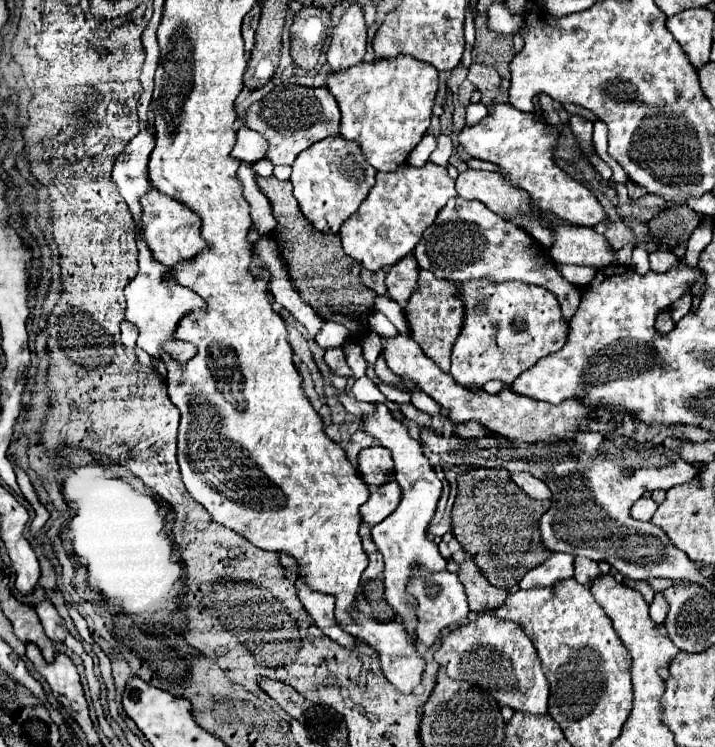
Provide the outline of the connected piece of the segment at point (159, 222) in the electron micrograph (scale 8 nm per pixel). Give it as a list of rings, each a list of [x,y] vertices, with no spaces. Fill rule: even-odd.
[[[154,186],[148,194],[142,196],[142,236],[146,244],[150,246],[154,258],[168,268],[172,268],[180,260],[190,260],[196,256],[200,250],[206,248],[206,242],[200,238],[200,218],[188,210],[184,204],[160,194]]]

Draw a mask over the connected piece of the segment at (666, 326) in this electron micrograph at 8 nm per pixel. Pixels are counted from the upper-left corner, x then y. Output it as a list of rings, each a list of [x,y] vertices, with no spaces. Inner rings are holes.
[[[660,310],[658,316],[656,316],[656,330],[658,330],[660,334],[666,334],[666,332],[670,332],[672,328],[674,328],[674,320],[670,318],[670,312],[668,312],[668,310]]]

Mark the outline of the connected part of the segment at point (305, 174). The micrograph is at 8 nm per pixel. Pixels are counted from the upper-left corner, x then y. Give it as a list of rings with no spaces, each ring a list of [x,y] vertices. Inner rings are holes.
[[[334,136],[320,140],[298,154],[292,164],[290,180],[294,186],[294,198],[314,228],[320,232],[338,234],[344,220],[350,218],[368,196],[368,190],[374,186],[374,176],[376,170],[364,160],[358,142]]]

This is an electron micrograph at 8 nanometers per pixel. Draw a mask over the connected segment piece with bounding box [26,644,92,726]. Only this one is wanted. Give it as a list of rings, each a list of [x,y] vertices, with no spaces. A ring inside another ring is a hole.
[[[28,644],[26,656],[32,660],[36,670],[44,676],[44,680],[50,684],[54,698],[70,712],[70,716],[78,722],[78,726],[92,726],[90,714],[88,714],[88,704],[84,698],[84,690],[80,684],[80,676],[76,672],[74,662],[66,654],[56,654],[54,662],[48,664],[40,648],[34,644]]]

